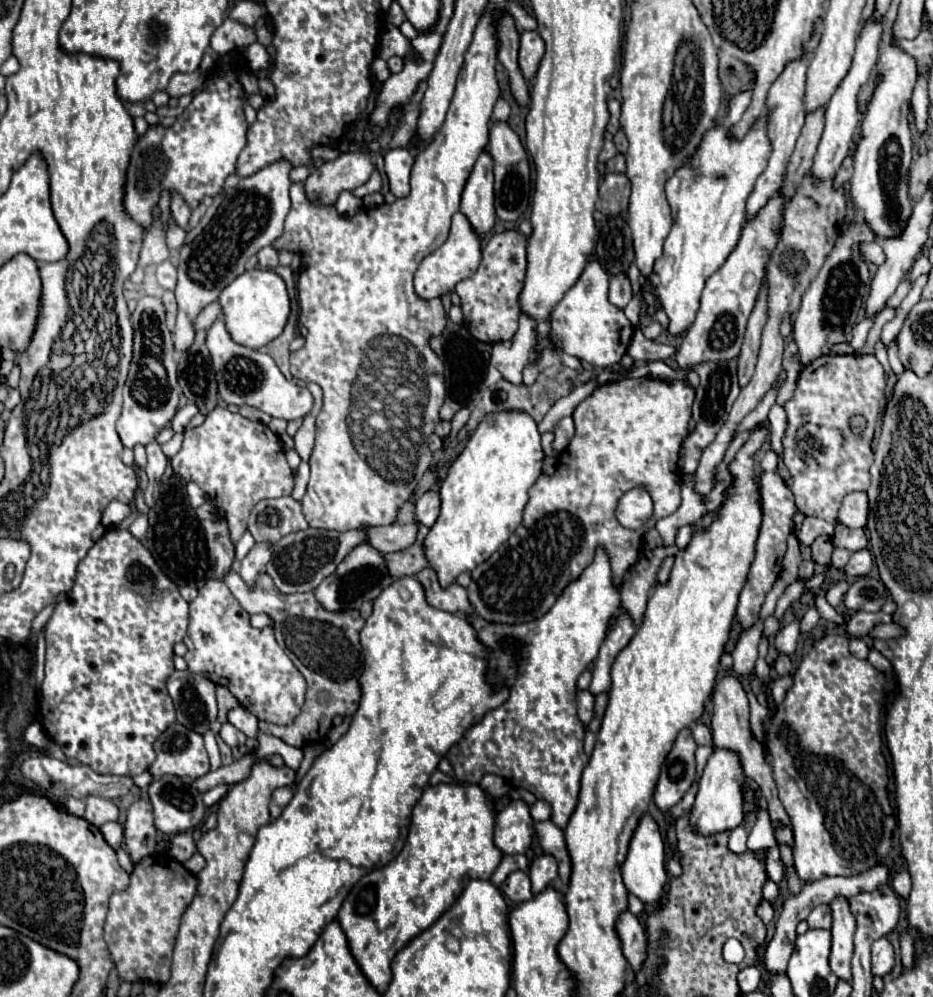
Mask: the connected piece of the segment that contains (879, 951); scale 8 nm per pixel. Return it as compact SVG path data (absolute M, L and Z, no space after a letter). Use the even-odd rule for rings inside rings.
M886 937L874 941L872 945L872 973L874 975L886 975L894 967L894 949Z

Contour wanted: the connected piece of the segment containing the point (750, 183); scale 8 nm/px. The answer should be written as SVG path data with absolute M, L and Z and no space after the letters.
M750 91L732 97L728 113L724 113L722 121L704 135L688 167L678 169L666 183L674 225L664 243L664 255L656 261L650 281L670 317L668 331L672 335L680 335L692 325L706 279L724 265L726 257L738 245L746 221L746 199L754 191L758 175L766 169L766 159L770 155L766 117L760 117L742 141L734 141L726 135L726 129L740 121L748 105Z

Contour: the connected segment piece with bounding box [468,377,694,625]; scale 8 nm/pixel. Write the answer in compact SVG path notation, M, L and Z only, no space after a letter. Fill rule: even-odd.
M642 377L642 379L622 379L622 381L612 381L612 383L606 383L606 385L600 385L588 399L584 399L576 411L574 411L574 423L576 423L576 435L574 439L570 441L568 449L560 453L558 457L558 467L556 467L556 473L554 475L540 475L536 485L530 489L530 501L526 503L524 507L524 521L520 523L520 527L510 535L510 539L500 547L500 551L496 551L488 561L484 561L482 565L478 565L470 575L472 575L472 583L468 587L468 597L470 597L470 603L476 611L476 615L480 615L484 621L488 623L508 623L508 625L514 625L514 623L526 623L526 621L534 621L542 615L546 615L554 601L558 601L558 597L562 595L562 591L566 589L566 585L570 585L574 579L578 579L582 575L582 571L594 561L594 553L596 549L604 549L606 555L608 555L608 561L610 561L610 567L612 567L612 573L614 573L614 585L618 587L624 573L638 561L638 555L642 553L642 537L646 533L646 529L652 529L656 525L658 519L674 513L680 505L680 487L678 487L678 451L680 451L680 445L688 433L688 421L690 421L690 409L692 409L692 403L694 403L694 389L690 385L686 385L684 381L662 381L662 379L650 379L650 377ZM638 485L644 485L648 487L652 499L654 499L654 515L652 519L646 523L646 527L640 527L636 531L632 529L626 529L618 523L614 511L616 511L616 505L618 505L618 499L638 487Z

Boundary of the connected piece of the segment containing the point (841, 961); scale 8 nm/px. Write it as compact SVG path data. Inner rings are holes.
M834 897L830 901L830 911L832 911L832 955L830 955L830 967L836 973L836 977L850 981L850 961L854 953L854 929L856 921L854 915L850 913L848 899L844 897Z

